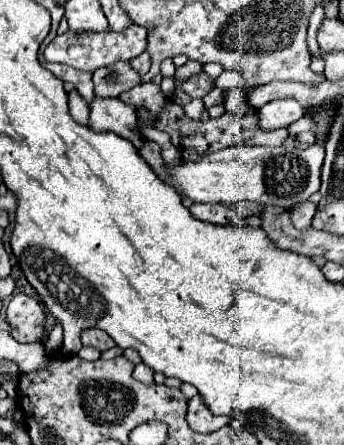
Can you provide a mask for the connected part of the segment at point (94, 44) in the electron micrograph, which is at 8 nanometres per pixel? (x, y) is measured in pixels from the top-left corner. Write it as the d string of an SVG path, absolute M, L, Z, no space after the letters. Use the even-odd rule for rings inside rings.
M131 24L129 28L125 28L121 32L115 32L115 30L107 30L107 32L71 32L71 30L67 30L65 34L57 36L45 48L45 58L47 58L47 62L61 62L61 64L67 64L75 70L95 72L97 68L111 66L119 60L129 62L131 58L145 52L145 48L147 48L147 30L143 26L137 26L137 24Z

